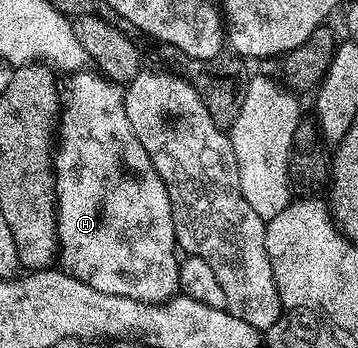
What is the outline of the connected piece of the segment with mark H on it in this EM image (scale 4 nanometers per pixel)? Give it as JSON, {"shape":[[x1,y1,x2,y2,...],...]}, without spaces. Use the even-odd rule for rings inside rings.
{"shape":[[78,69,66,79,69,80,66,81,65,92,61,95,61,120,58,123,56,120,55,123,55,154,51,159,57,207,57,246,60,266,65,274,91,285,91,289,99,289,99,293,115,293,119,297,131,297,135,301,144,303,162,303,164,299,172,299,179,291,177,285,179,248,171,213,171,197,167,197,167,189,155,165,151,165,151,157,147,157,147,149,139,145,139,137,135,137,135,129,131,129,131,121,127,121,125,92,122,84,112,83,93,69]]}

